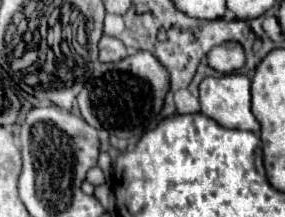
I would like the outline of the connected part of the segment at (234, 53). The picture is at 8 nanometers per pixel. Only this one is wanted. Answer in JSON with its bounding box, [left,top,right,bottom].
[208,42,246,74]

